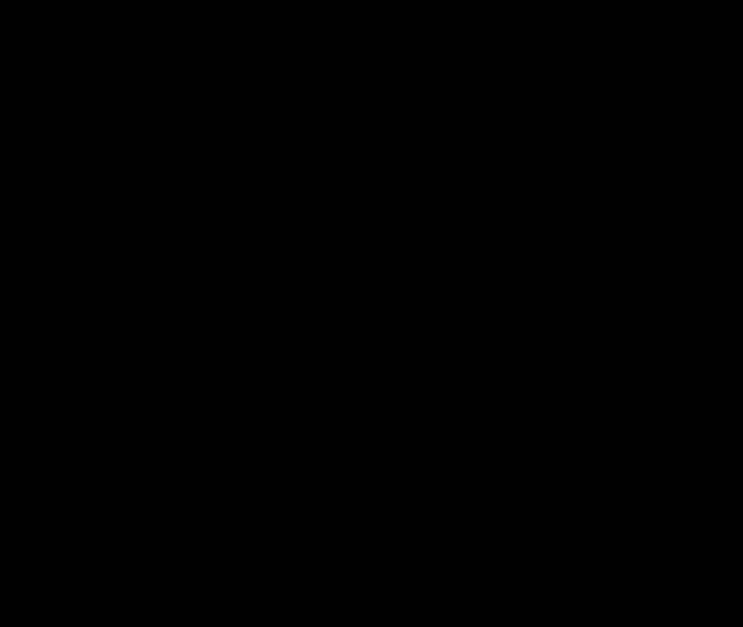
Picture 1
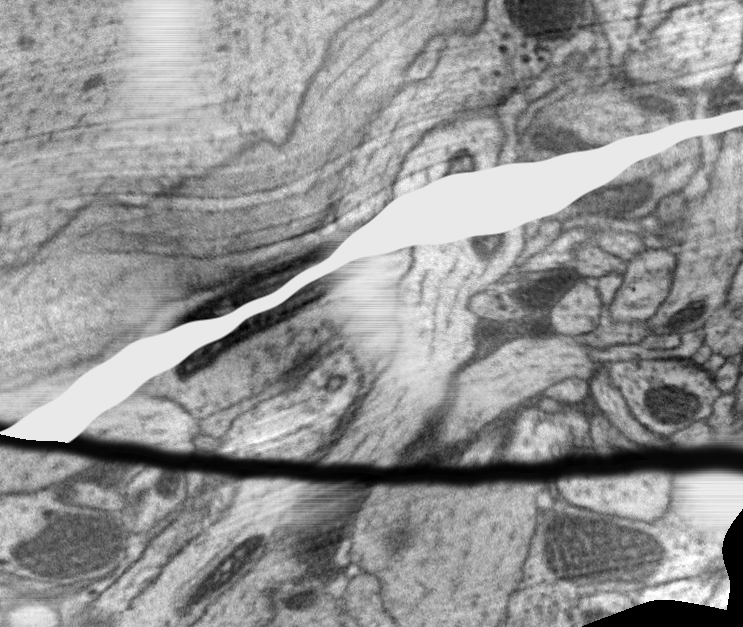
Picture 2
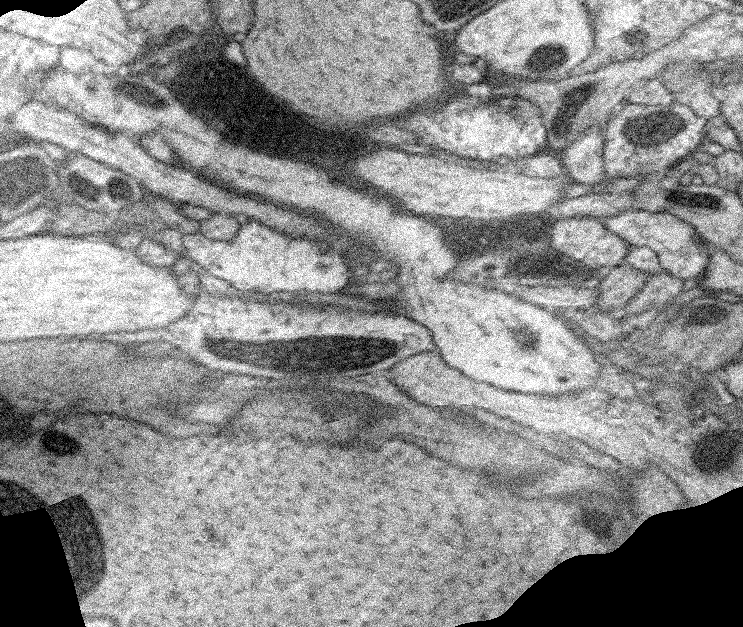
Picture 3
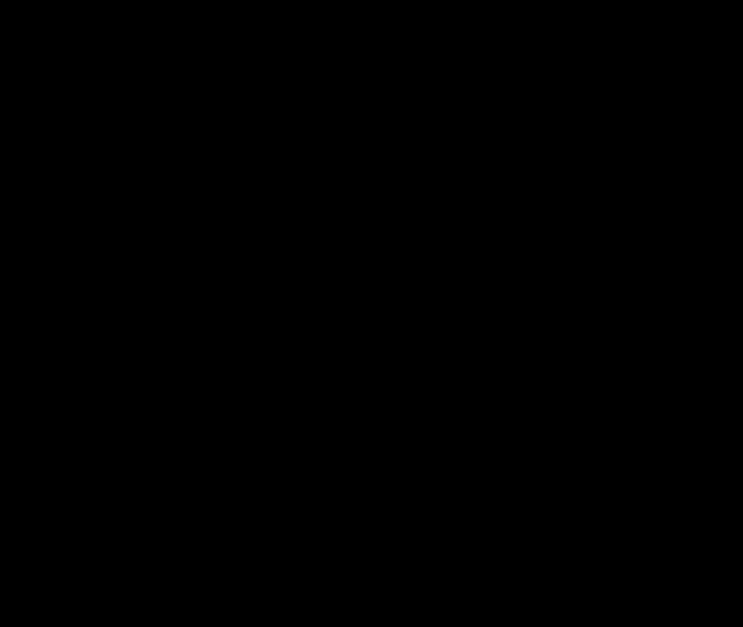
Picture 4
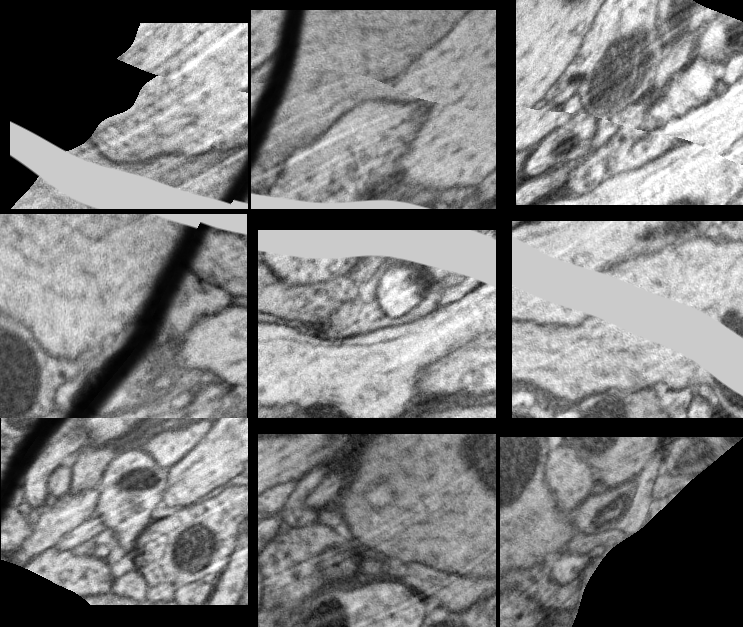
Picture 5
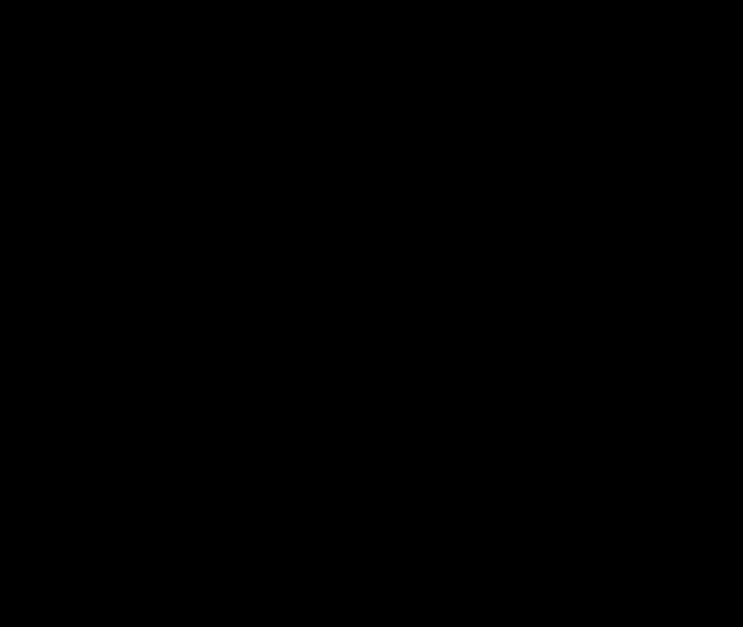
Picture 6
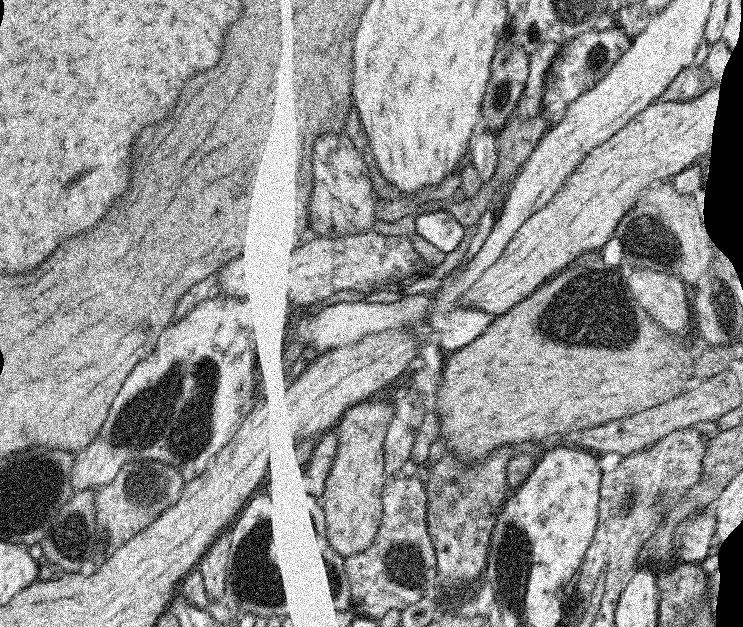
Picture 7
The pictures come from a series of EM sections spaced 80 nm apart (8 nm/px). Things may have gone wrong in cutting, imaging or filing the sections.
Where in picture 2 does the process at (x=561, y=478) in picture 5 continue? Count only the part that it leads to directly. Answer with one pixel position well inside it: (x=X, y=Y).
(x=364, y=603)

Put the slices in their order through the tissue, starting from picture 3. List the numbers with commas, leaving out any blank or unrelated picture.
3, 2, 5, 7

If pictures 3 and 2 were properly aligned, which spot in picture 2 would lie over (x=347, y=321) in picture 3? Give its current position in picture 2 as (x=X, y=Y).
(x=337, y=312)

